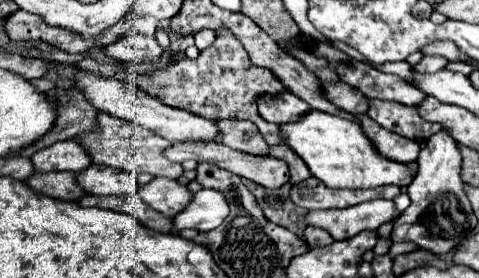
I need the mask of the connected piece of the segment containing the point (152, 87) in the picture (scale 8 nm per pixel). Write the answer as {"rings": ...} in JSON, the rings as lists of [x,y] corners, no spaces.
{"rings":[[[225,28],[217,30],[215,42],[205,48],[197,60],[181,60],[167,70],[159,70],[151,76],[131,74],[131,82],[139,88],[149,92],[151,96],[157,96],[163,104],[187,110],[191,114],[199,114],[203,118],[211,120],[223,120],[223,118],[239,118],[253,122],[259,132],[263,134],[267,144],[279,142],[279,126],[265,122],[255,106],[255,98],[259,94],[279,94],[285,90],[285,86],[267,70],[257,68],[249,62],[249,56],[245,48],[239,44],[239,40]]]}

